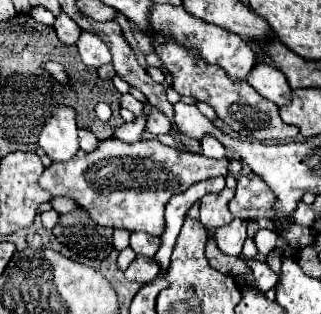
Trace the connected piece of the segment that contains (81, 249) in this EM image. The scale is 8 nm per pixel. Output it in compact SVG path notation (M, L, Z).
M84 209L60 215L58 225L52 229L60 243L74 249L77 256L86 259L104 259L112 247L112 229L96 225Z

